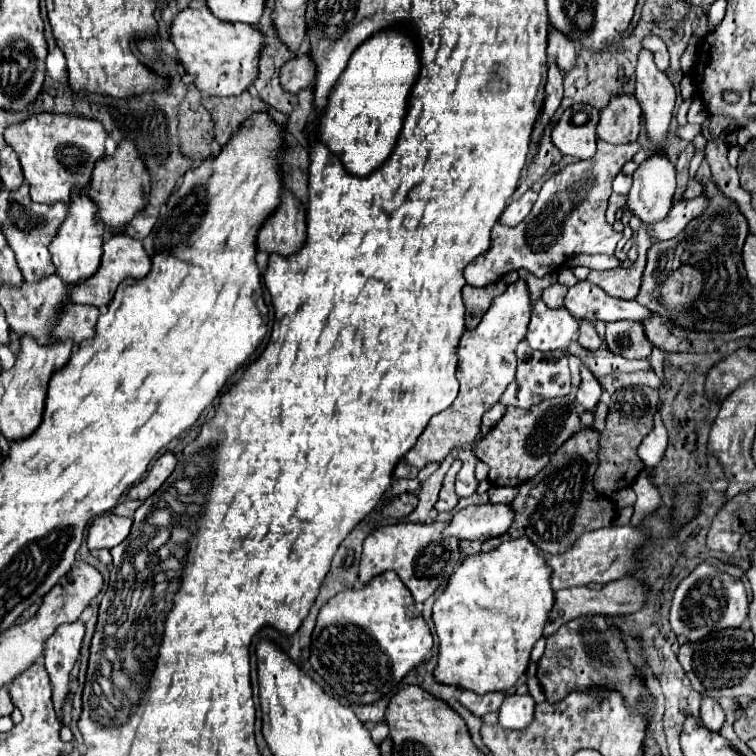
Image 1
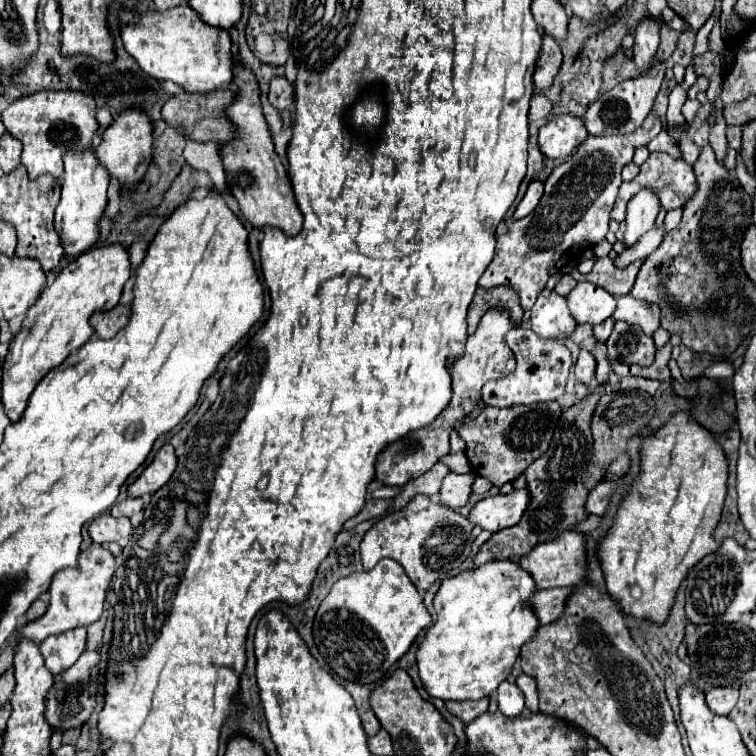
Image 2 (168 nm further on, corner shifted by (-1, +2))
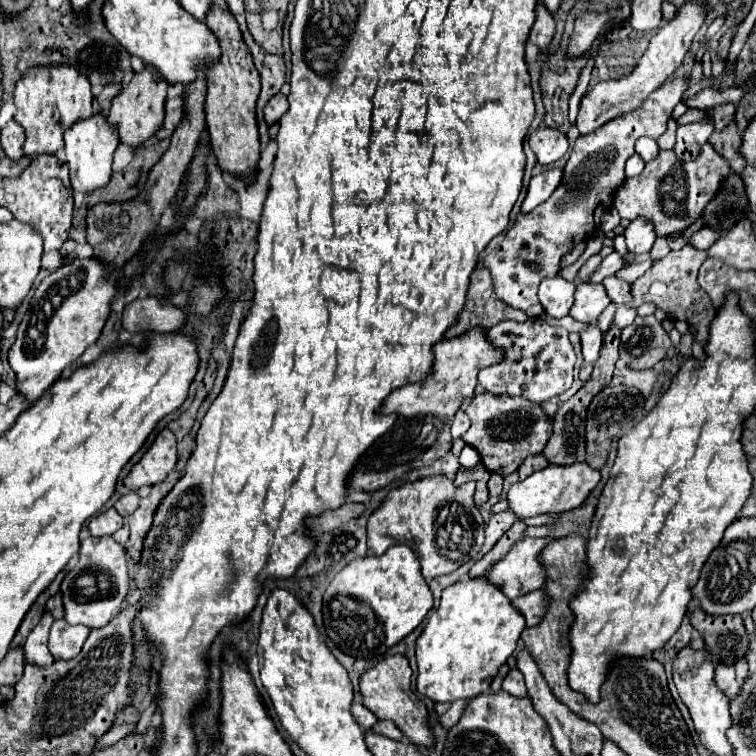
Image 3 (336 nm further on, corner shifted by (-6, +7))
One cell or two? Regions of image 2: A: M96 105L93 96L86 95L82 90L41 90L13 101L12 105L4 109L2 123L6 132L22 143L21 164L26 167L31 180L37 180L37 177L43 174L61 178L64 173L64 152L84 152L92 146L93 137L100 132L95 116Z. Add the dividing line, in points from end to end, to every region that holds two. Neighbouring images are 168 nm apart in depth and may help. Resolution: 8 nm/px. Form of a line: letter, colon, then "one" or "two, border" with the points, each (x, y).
A: one

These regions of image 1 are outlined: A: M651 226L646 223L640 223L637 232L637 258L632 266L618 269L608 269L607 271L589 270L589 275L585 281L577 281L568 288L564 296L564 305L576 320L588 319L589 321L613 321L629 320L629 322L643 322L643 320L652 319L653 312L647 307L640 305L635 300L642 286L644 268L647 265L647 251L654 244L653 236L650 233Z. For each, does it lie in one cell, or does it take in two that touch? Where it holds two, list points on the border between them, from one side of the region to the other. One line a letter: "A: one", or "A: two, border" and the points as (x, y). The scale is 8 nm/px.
A: two, border (587, 280), (599, 286), (613, 297), (634, 300)

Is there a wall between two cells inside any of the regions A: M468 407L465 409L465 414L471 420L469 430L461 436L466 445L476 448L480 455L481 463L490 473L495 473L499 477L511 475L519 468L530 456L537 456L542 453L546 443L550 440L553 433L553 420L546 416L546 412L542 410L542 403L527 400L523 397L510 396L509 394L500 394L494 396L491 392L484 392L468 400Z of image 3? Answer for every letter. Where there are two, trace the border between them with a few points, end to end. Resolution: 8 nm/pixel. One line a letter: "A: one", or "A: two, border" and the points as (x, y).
A: one

